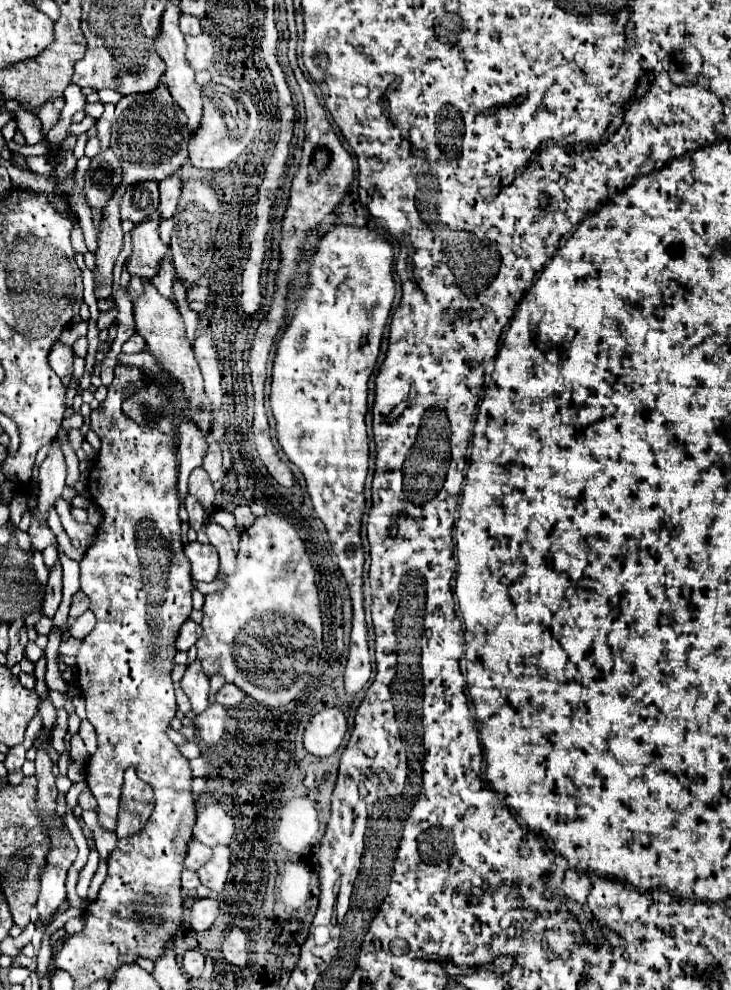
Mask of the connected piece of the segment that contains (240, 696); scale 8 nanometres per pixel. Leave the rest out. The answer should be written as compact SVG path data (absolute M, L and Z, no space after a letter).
M225 684L225 686L217 692L217 702L227 708L238 706L244 698L245 692L239 690L235 684Z

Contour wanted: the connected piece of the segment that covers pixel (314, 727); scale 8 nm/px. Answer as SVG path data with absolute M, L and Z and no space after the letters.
M325 708L317 712L303 736L305 750L323 758L331 756L347 732L347 718L339 708Z

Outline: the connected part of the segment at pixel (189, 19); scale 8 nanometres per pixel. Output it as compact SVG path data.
M181 16L181 22L179 22L179 28L181 32L187 36L197 36L201 32L201 24L199 24L199 18L193 18L193 16Z

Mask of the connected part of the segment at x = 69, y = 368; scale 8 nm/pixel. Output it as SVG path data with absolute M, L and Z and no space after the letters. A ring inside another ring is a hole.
M55 342L53 350L49 350L49 366L59 378L71 376L73 374L73 350L61 342Z

